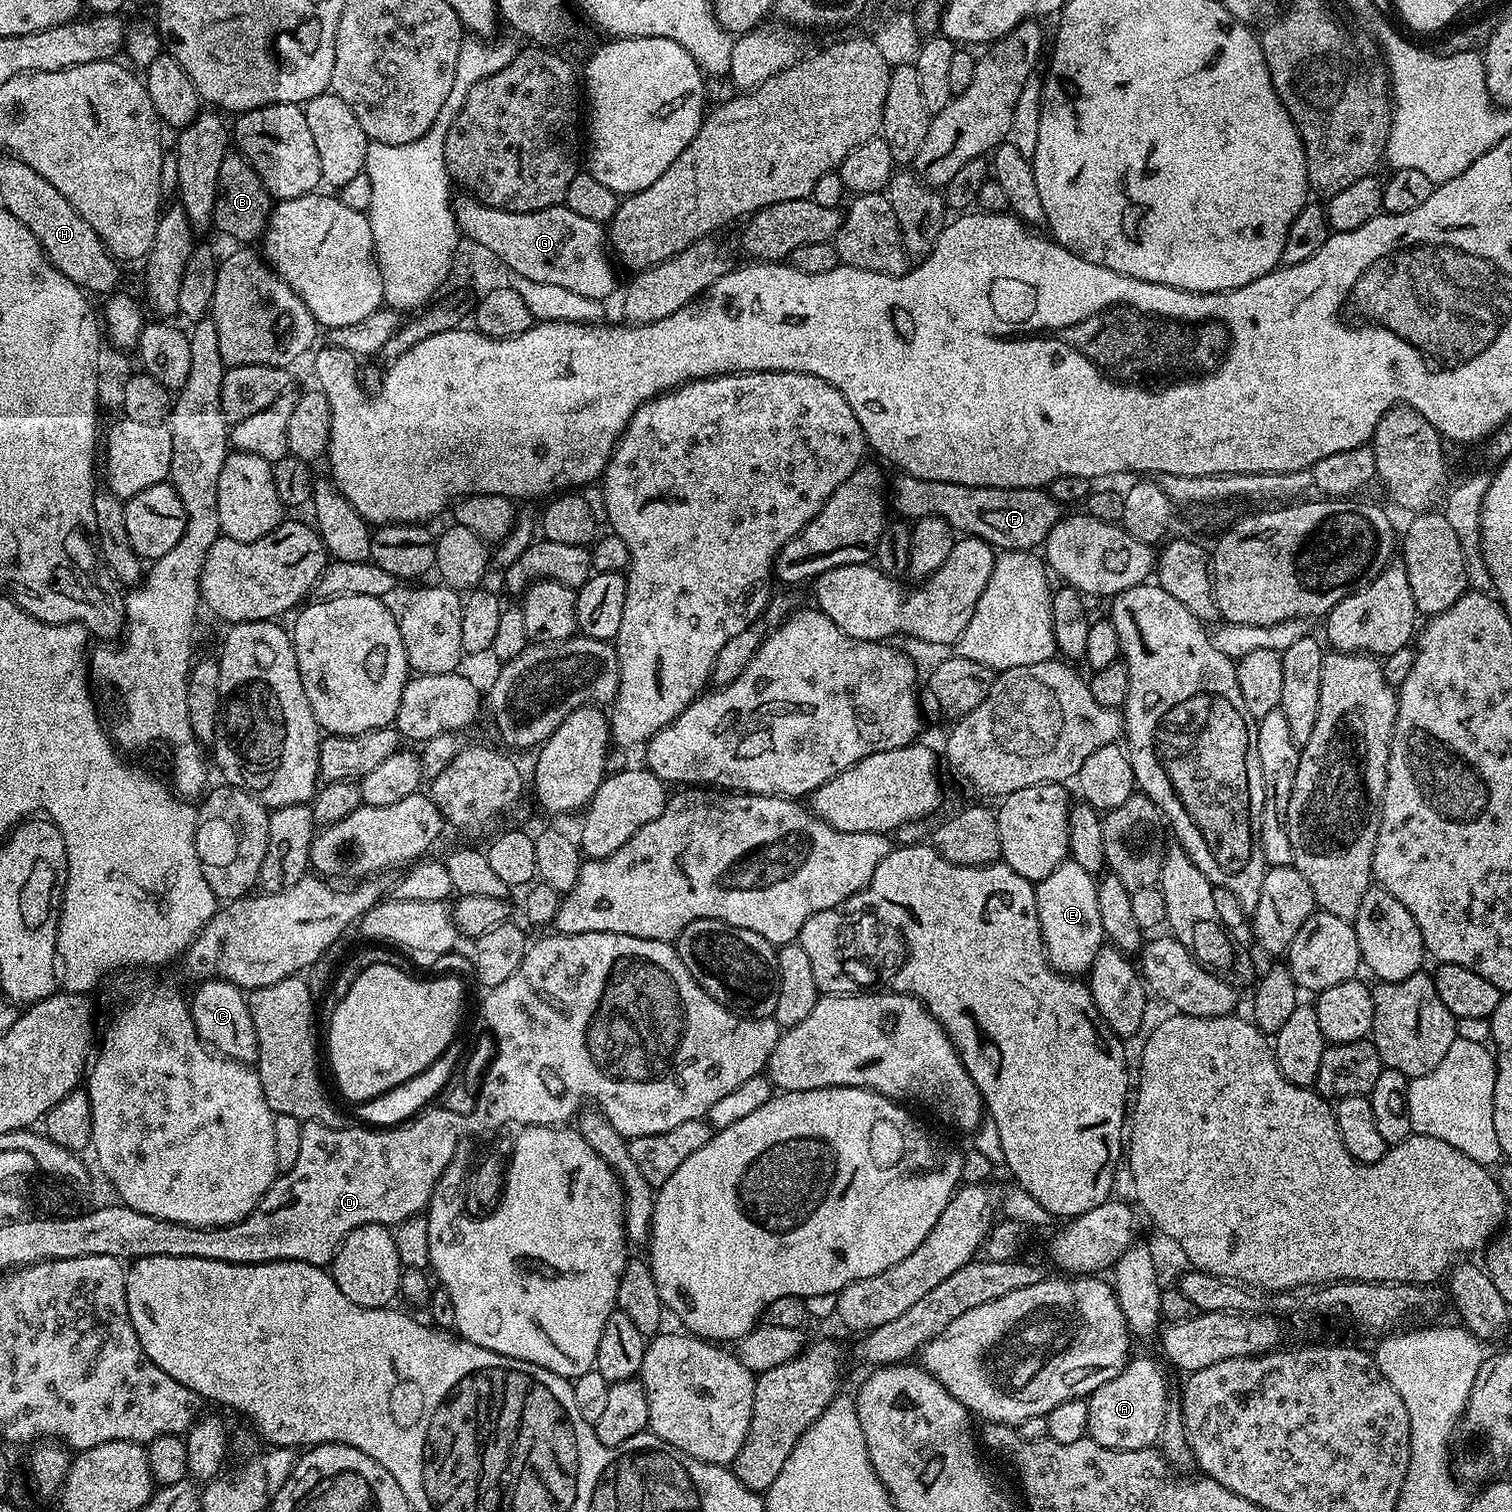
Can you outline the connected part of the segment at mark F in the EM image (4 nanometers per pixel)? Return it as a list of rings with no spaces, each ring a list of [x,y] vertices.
[[[907,474],[897,477],[896,485],[890,488],[890,504],[895,515],[900,515],[897,517],[915,522],[924,516],[941,516],[957,533],[977,536],[996,550],[1039,549],[1062,518],[1062,505],[1044,488],[975,488]]]

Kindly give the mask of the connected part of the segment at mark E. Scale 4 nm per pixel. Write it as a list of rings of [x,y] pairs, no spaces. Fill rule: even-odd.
[[[1069,858],[1036,884],[1038,922],[1044,939],[1044,949],[1053,968],[1066,976],[1083,977],[1106,944],[1102,914],[1098,914],[1097,883],[1097,877],[1093,873],[1082,870],[1078,862]]]

